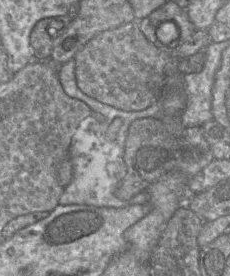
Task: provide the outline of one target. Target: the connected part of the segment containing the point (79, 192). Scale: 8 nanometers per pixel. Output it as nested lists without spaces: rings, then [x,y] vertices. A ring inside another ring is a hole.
[[[75,59],[58,65],[58,77],[65,93],[86,103],[91,113],[84,118],[71,142],[70,159],[73,165],[73,179],[60,197],[60,205],[83,204],[96,207],[124,208],[134,204],[146,204],[149,193],[142,191],[130,200],[122,200],[115,195],[118,183],[126,175],[124,161],[125,142],[130,125],[142,118],[161,118],[161,98],[150,107],[140,111],[123,111],[85,95],[77,86]]]

